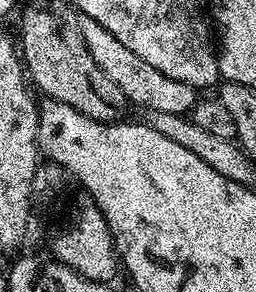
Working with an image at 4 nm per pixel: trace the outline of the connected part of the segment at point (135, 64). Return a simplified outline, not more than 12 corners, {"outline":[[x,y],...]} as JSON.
{"outline":[[98,22],[78,24],[99,69],[129,105],[191,113],[198,90],[166,78]]}

